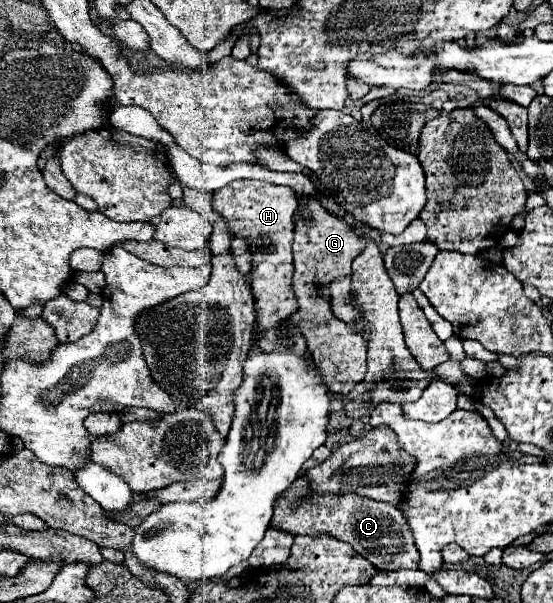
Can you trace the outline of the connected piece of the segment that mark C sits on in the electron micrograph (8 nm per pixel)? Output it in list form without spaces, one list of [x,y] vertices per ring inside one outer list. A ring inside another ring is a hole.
[[[302,473],[294,485],[274,503],[272,527],[292,535],[320,537],[328,535],[352,545],[364,559],[374,563],[380,571],[418,569],[418,549],[414,535],[406,525],[406,517],[396,505],[374,501],[356,493],[318,493],[310,489],[308,477]]]

